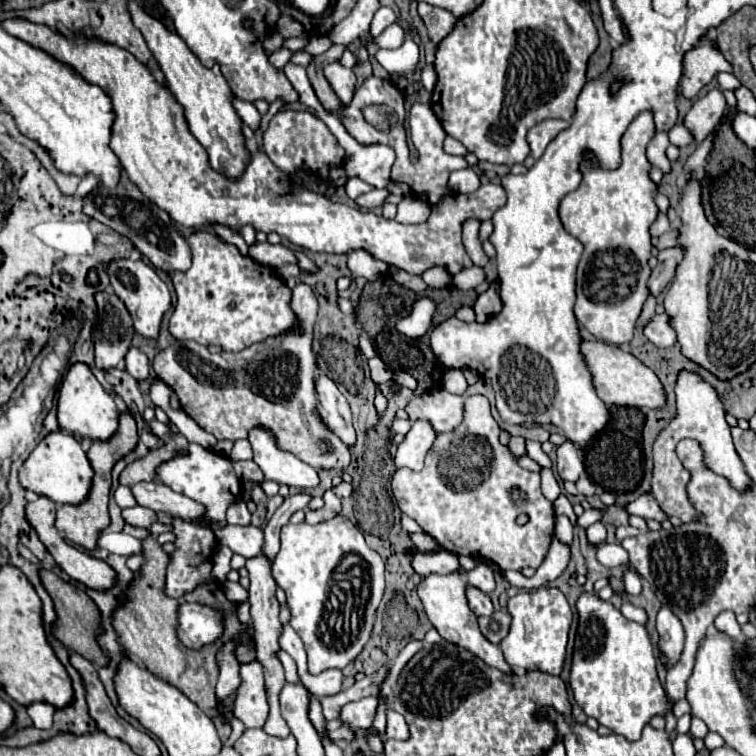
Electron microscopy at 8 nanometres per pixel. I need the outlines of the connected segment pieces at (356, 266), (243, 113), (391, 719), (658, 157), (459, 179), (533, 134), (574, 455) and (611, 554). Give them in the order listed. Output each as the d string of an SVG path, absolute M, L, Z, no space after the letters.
M354 250L348 254L348 268L354 276L364 276L366 280L378 280L388 272L388 266L376 258L372 258L364 250Z
M234 100L234 108L236 108L236 112L240 114L240 118L244 120L246 126L250 126L252 130L258 130L258 128L260 128L260 118L262 118L262 114L256 110L254 104L244 102L244 100Z
M392 708L386 714L388 714L386 736L388 738L394 738L394 740L408 740L410 738L410 730L408 730L408 724L406 724L404 716L398 714L398 712L394 712Z
M660 132L660 134L656 134L654 138L652 138L652 142L648 144L648 148L646 148L646 158L650 160L650 164L652 166L658 166L662 172L668 172L670 170L670 162L668 162L668 158L666 158L666 148L670 146L670 142L668 142L668 134L666 132Z
M472 168L456 170L456 172L450 174L450 180L448 180L448 188L452 192L460 192L460 194L474 192L478 186L480 186L480 178Z
M544 120L540 124L536 124L534 128L528 130L528 144L530 144L530 150L532 150L532 156L534 158L540 158L542 152L546 150L546 146L550 144L550 140L566 130L570 124L564 122L564 120Z
M572 442L558 446L558 474L562 482L576 482L584 472L582 454Z
M602 544L596 550L596 558L606 566L606 568L618 568L628 564L628 554L620 544Z

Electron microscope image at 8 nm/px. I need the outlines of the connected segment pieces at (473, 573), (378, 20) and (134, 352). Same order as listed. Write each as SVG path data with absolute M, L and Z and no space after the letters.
M478 564L476 568L472 568L470 572L466 572L466 582L470 586L480 588L482 592L490 594L494 590L494 572L486 566L486 564Z
M380 8L380 10L374 14L374 18L372 18L370 30L372 30L374 36L378 36L378 34L382 34L390 24L394 24L396 20L398 20L398 18L396 18L396 14L394 14L392 8Z
M130 348L128 356L126 356L126 370L132 378L136 378L138 382L146 380L146 382L156 382L158 378L152 378L150 376L150 364L148 364L148 358L144 356L144 352L140 352L138 348Z

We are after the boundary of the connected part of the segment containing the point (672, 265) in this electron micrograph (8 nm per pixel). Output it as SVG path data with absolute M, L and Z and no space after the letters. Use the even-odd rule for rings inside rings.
M674 246L674 248L668 248L668 250L662 250L658 254L658 264L656 268L652 270L650 274L650 280L648 280L648 288L650 288L650 294L654 298L660 296L660 292L670 284L670 280L674 278L674 270L676 270L676 264L682 260L682 248Z

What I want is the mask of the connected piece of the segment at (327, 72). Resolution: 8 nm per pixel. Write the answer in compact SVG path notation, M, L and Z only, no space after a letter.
M332 62L324 68L324 76L334 88L336 96L344 106L350 106L352 96L354 96L354 86L356 86L356 76L350 68L344 68L340 62Z

